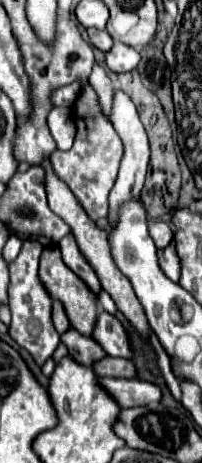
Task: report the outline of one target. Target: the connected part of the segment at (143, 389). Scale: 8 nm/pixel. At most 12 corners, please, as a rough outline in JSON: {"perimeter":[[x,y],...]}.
{"perimeter":[[98,379],[120,407],[160,401],[160,387],[140,379]]}

